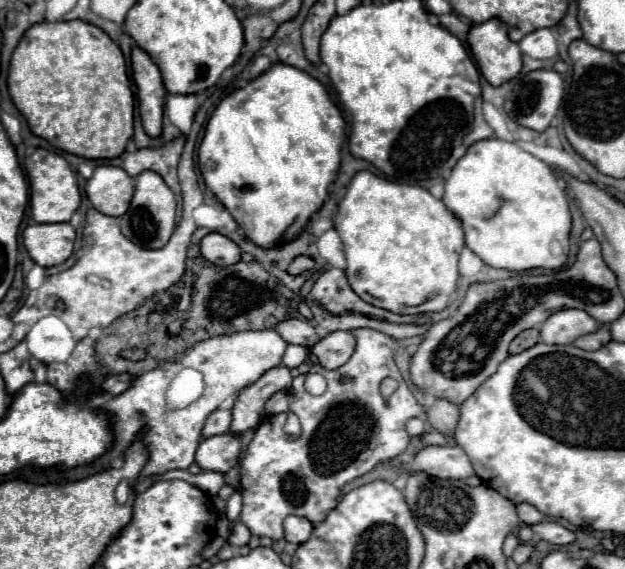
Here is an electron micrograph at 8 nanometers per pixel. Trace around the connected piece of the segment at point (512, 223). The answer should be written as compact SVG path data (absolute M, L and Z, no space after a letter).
M502 139L474 143L454 165L442 201L462 221L466 247L490 267L556 271L568 261L572 217L566 193L554 171L516 143Z

